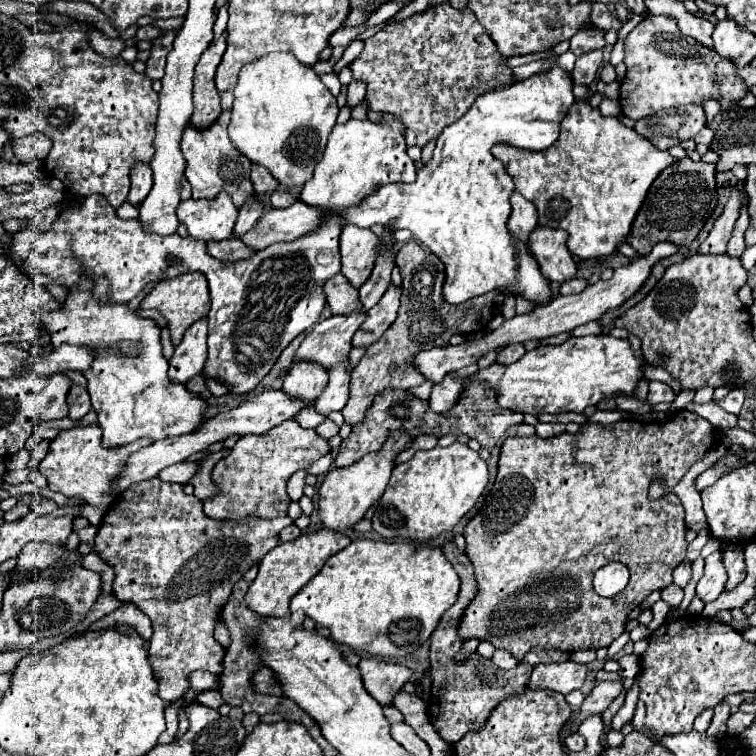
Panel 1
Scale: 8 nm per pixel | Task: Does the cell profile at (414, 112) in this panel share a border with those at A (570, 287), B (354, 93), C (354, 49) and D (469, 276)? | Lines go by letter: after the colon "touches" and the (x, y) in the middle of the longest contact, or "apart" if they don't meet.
A: apart
B: touches (364, 85)
C: touches (357, 55)
D: touches (472, 104)

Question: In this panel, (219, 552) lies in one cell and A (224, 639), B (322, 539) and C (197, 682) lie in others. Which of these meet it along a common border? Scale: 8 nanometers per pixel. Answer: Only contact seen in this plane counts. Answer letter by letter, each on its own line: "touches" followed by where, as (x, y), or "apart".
A: touches (214, 636)
B: touches (268, 552)
C: touches (200, 670)

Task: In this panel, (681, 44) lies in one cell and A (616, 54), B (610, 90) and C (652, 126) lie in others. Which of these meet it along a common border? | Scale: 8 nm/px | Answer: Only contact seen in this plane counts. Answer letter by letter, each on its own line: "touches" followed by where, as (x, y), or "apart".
A: touches (624, 51)
B: touches (619, 89)
C: touches (669, 108)

